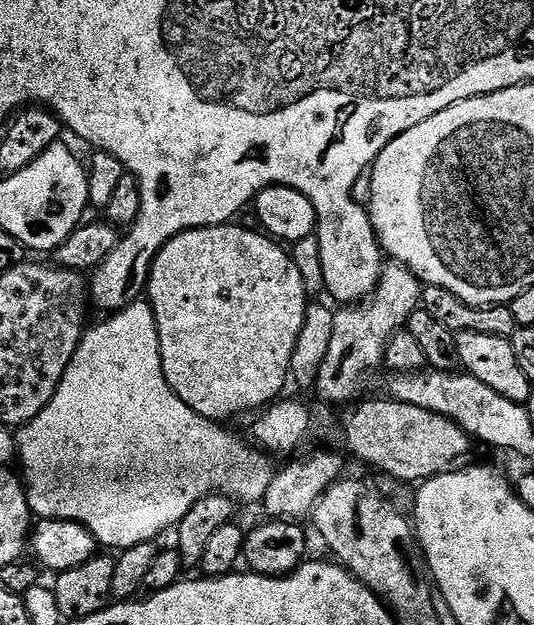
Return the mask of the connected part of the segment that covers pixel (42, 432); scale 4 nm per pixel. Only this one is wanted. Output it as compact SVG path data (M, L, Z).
M149 300L134 301L127 309L119 309L117 313L111 313L102 320L106 321L100 322L95 329L90 327L83 332L82 342L68 363L68 371L64 371L64 379L60 379L58 389L44 407L44 411L40 411L40 415L36 415L36 419L32 419L27 425L23 425L17 430L18 452L16 457L19 462L22 460L23 470L21 469L21 472L24 474L25 484L28 486L26 498L30 501L31 514L35 518L48 521L80 523L84 527L88 527L88 531L94 536L95 542L99 546L107 545L108 548L114 549L110 551L121 551L136 547L145 541L157 542L158 536L169 525L170 528L176 527L180 523L180 519L184 519L184 515L188 515L188 511L192 511L195 503L213 493L225 493L236 503L242 503L242 501L261 502L272 483L276 465L270 462L273 460L261 448L237 441L226 430L226 427L217 421L209 421L208 418L192 411L192 407L188 407L188 403L184 403L184 399L180 399L180 395L176 395L176 391L172 391L168 379L164 379L164 367L160 359L158 324Z

